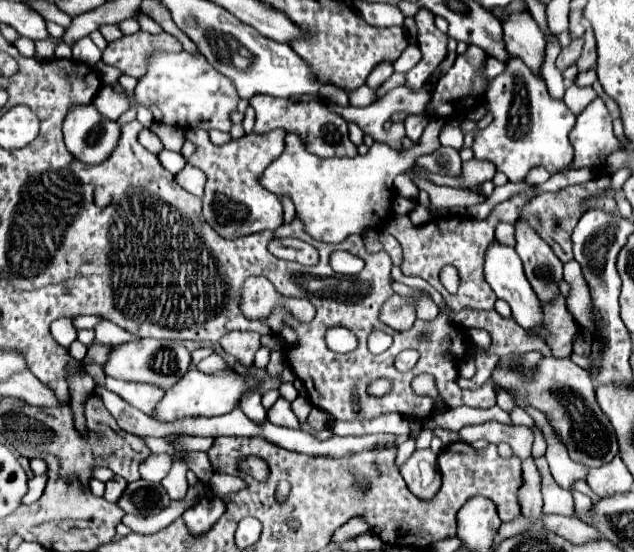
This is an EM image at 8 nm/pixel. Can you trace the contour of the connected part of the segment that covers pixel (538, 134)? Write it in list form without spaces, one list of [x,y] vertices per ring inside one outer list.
[[[512,57],[506,65],[508,71],[494,77],[486,93],[486,107],[494,113],[492,125],[478,129],[474,121],[462,121],[462,131],[474,135],[474,157],[492,161],[512,183],[522,181],[534,167],[544,167],[550,173],[568,169],[574,157],[568,133],[574,127],[576,115],[564,105],[564,101],[550,97],[546,83],[534,77],[520,59]]]

